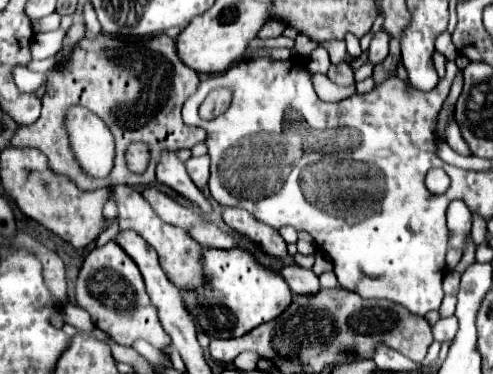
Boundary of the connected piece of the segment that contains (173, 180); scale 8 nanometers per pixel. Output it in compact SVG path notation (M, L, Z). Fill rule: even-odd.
M166 151L160 157L160 163L156 167L156 177L160 183L176 189L180 195L184 195L186 199L200 205L204 213L210 211L210 203L206 201L204 193L192 183L184 161L178 157L178 151Z

